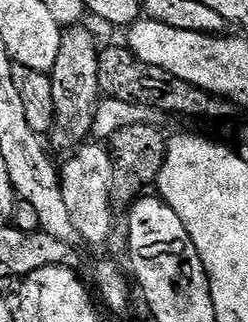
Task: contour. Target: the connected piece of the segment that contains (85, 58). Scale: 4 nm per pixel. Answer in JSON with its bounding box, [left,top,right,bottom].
[48,23,102,155]

